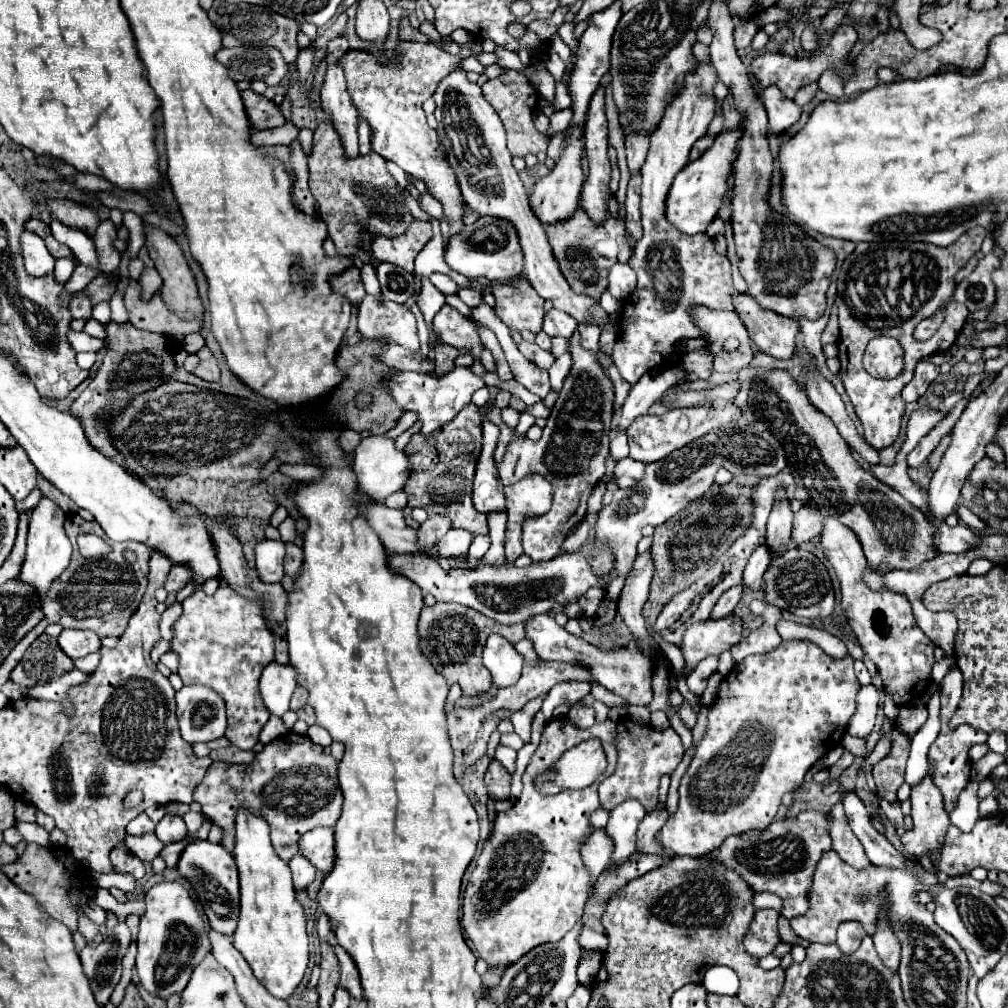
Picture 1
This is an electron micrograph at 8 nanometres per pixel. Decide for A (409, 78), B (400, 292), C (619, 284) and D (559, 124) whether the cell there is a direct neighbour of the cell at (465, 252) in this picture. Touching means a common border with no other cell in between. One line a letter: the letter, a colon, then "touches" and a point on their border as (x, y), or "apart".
A: touches (460, 232)
B: apart
C: apart
D: apart

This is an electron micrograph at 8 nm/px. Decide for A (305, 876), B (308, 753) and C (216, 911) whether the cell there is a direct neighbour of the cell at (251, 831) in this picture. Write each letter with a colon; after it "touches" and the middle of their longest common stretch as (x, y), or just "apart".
A: touches (291, 876)
B: touches (254, 815)
C: touches (239, 894)

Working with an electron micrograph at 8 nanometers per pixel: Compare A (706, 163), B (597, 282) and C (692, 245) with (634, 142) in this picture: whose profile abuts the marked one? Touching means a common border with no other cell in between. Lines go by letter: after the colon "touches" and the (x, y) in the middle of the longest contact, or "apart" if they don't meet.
A: apart
B: touches (625, 156)
C: touches (646, 154)

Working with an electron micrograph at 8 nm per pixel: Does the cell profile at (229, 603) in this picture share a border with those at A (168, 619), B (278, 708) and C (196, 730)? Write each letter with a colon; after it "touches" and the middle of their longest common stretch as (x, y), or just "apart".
A: touches (174, 623)
B: touches (260, 690)
C: touches (218, 695)

